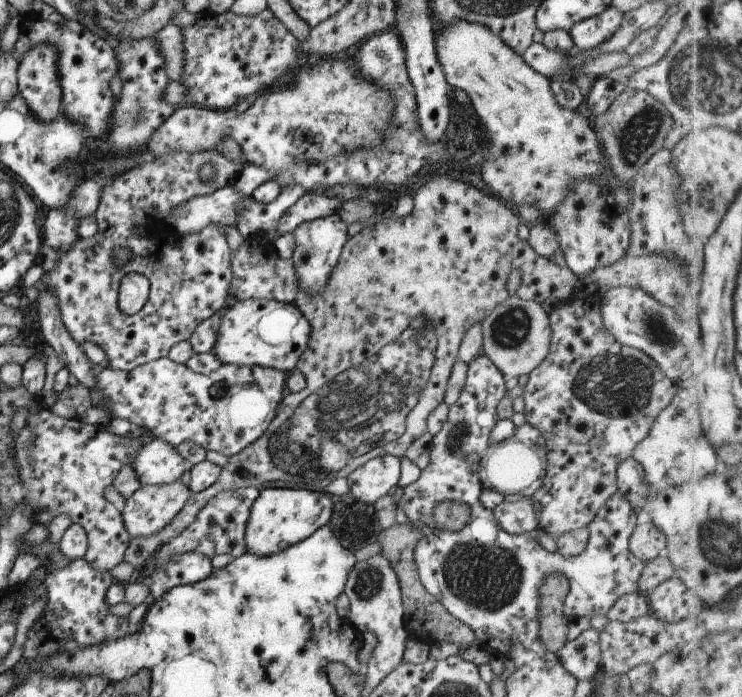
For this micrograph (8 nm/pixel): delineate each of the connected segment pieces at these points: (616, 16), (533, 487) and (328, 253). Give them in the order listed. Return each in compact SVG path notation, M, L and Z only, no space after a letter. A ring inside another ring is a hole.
M610 5L597 16L576 22L568 30L572 44L578 49L592 49L601 44L618 29L622 16L623 14Z
M524 421L518 427L514 427L513 434L509 438L504 438L501 442L490 444L482 454L478 472L482 487L491 488L502 495L522 494L530 498L542 485L543 475L545 474L546 450L544 444L544 438L540 435L540 432L527 421Z
M335 213L299 223L291 232L294 247L290 260L294 266L298 288L310 297L320 293L337 264L342 246L348 239L348 225Z

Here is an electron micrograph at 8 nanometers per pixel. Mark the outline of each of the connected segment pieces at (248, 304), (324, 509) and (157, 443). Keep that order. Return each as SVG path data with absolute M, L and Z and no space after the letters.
M245 299L227 307L219 319L216 341L210 350L223 365L267 367L278 371L293 370L298 356L307 348L310 326L293 304L275 299Z
M261 488L253 501L244 528L246 552L258 557L277 554L324 526L331 516L331 500L325 493L306 489Z
M155 438L139 445L130 464L140 486L172 483L179 479L184 465L176 447Z

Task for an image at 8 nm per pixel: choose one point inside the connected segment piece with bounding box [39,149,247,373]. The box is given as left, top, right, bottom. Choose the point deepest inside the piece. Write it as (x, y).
(189, 275)

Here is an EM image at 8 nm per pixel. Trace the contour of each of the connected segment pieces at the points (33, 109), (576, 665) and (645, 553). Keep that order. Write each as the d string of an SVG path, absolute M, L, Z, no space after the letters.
M41 44L30 48L19 60L16 68L18 95L25 102L29 114L42 123L51 123L61 112L60 88L56 73L56 51Z
M589 627L556 652L558 663L577 681L589 681L600 670L598 634Z
M646 522L633 529L628 540L629 550L644 563L664 553L665 535L652 523Z

